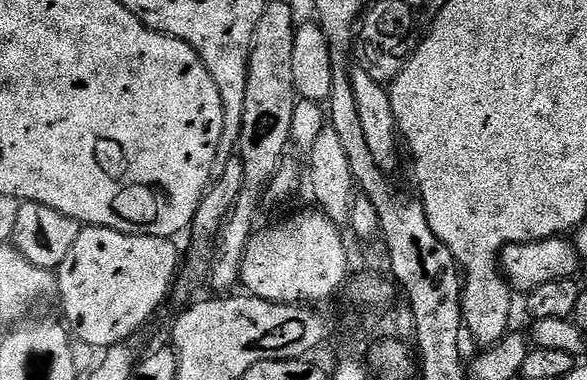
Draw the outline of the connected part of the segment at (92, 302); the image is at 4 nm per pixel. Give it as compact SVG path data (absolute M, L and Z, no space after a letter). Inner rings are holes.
M85 226L79 232L79 236L75 240L75 244L71 244L71 252L67 252L67 256L63 259L63 264L58 266L55 273L57 275L56 293L61 294L61 310L65 313L63 322L71 331L72 337L78 342L89 344L96 348L108 348L117 345L120 342L127 341L138 333L137 329L160 308L161 305L170 297L171 291L174 289L174 281L179 271L179 254L177 258L176 241L167 238L156 238L155 236L139 236L138 234L124 234L118 230L111 228L103 228L102 226Z

